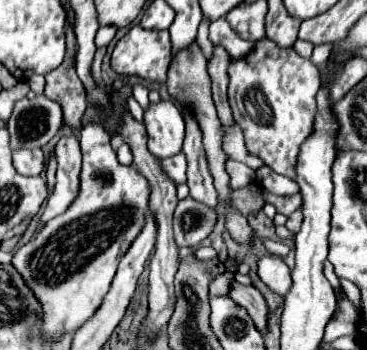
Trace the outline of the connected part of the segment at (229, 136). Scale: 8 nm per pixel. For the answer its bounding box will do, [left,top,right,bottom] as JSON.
[220,123,264,171]

